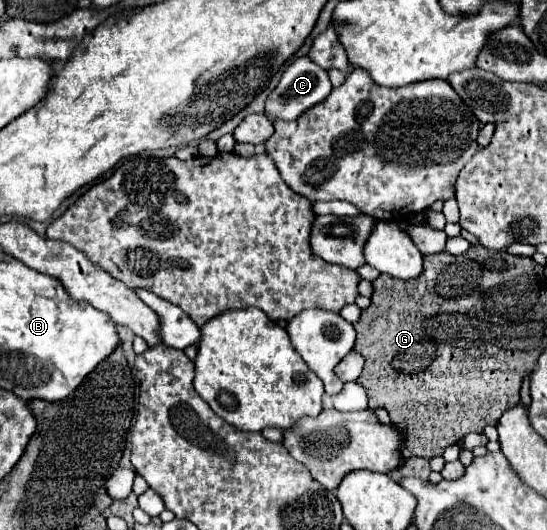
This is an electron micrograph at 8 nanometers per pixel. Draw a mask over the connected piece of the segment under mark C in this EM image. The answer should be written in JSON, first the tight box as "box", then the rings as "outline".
{"box":[265,55,331,121],"outline":[[[307,55],[305,57],[297,57],[281,75],[279,85],[273,89],[273,93],[269,95],[269,99],[265,101],[265,115],[275,121],[275,119],[283,119],[283,121],[293,121],[297,117],[301,117],[307,109],[311,109],[313,105],[321,103],[329,93],[331,93],[331,81],[325,69],[317,67],[317,63],[313,63]]]}

